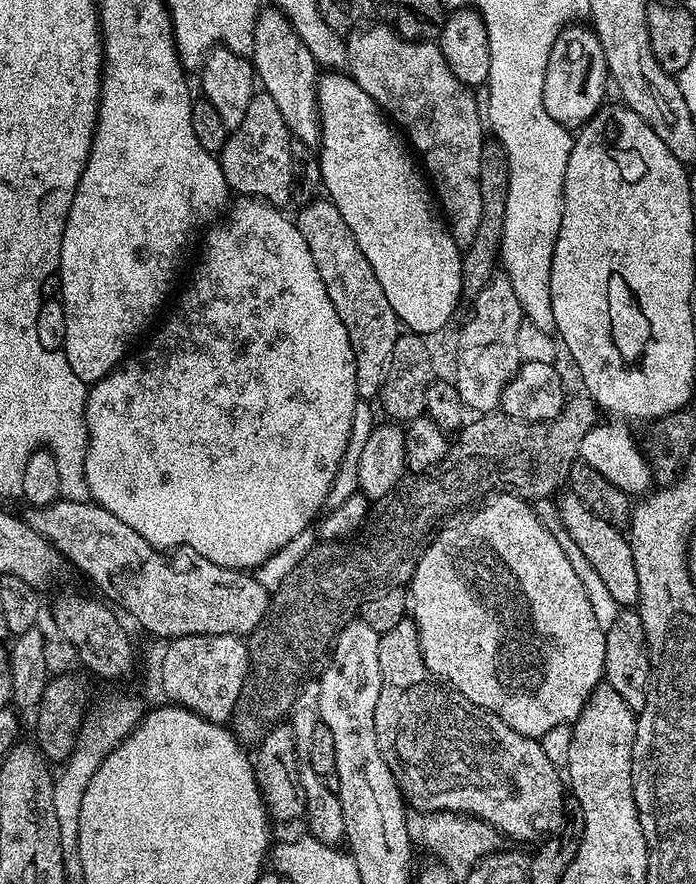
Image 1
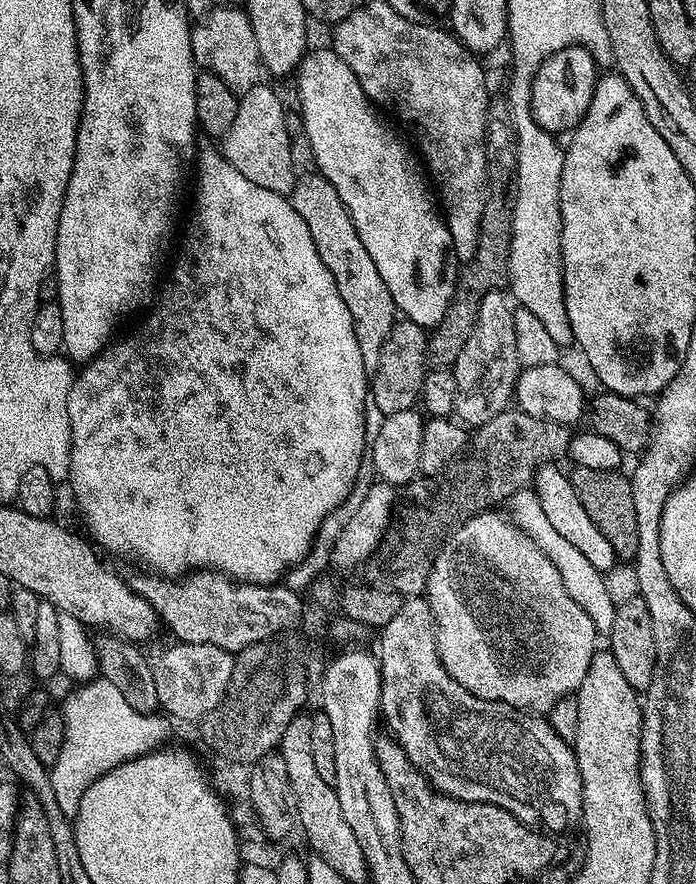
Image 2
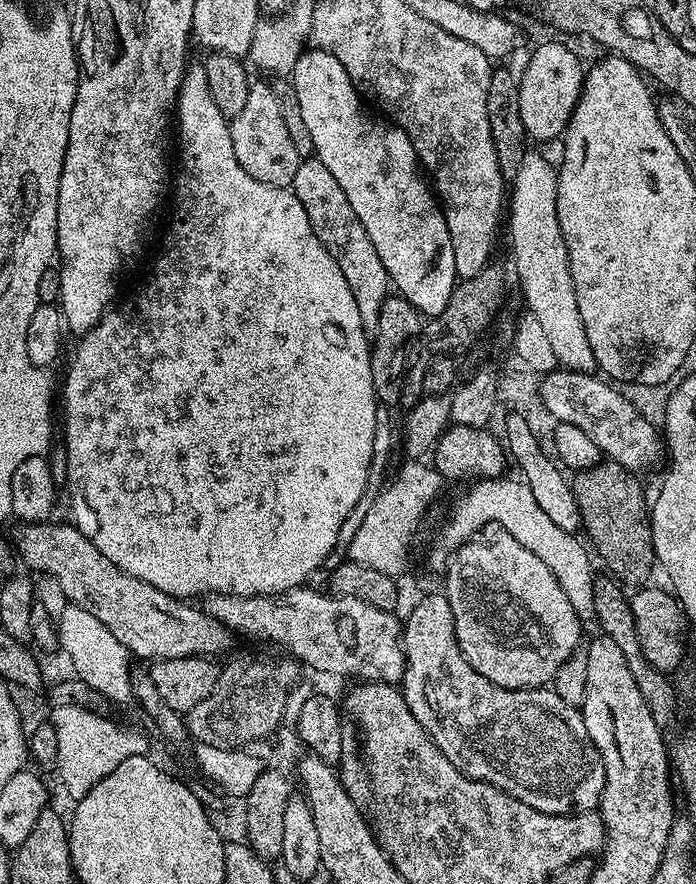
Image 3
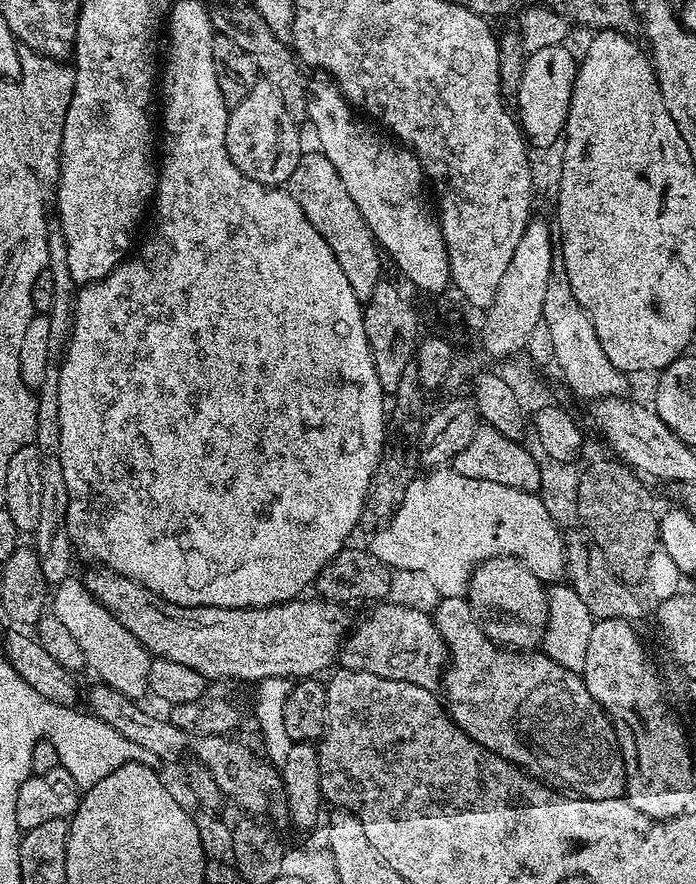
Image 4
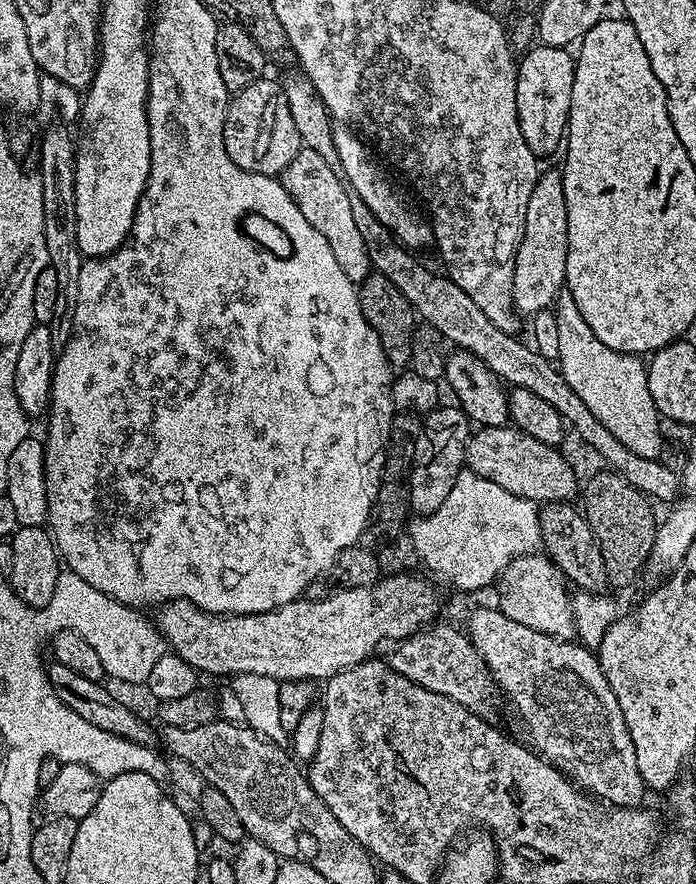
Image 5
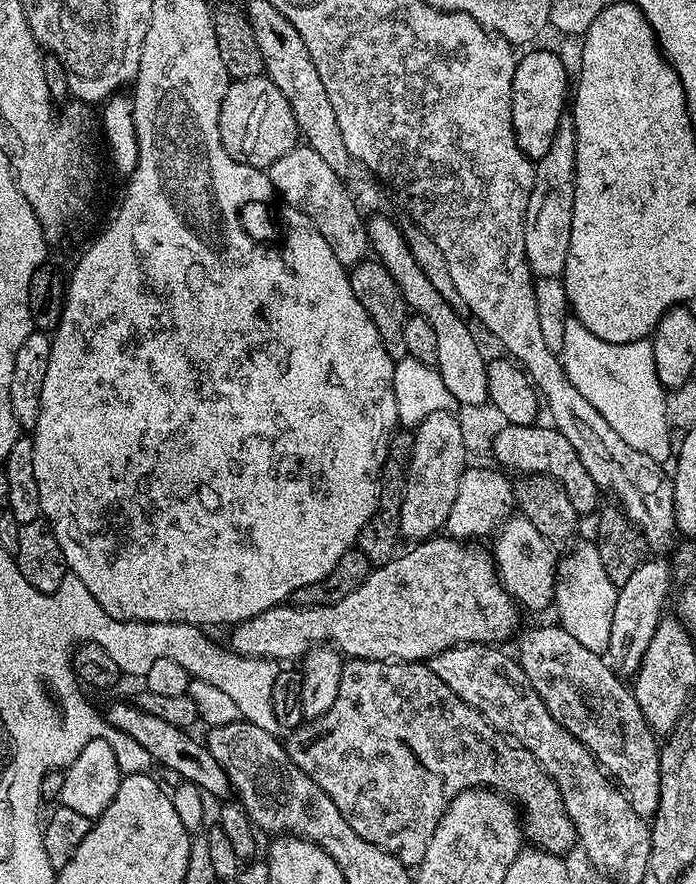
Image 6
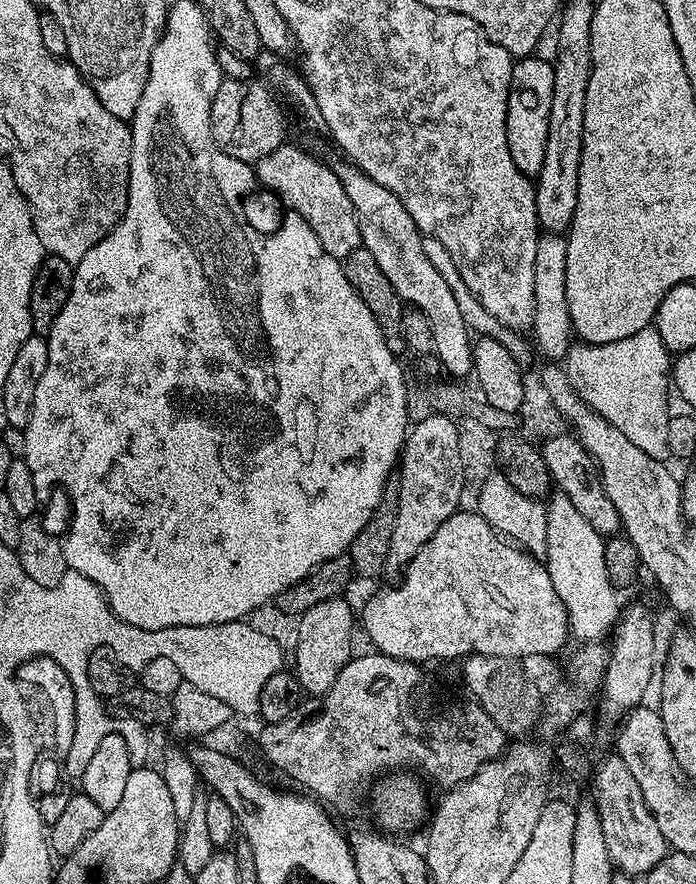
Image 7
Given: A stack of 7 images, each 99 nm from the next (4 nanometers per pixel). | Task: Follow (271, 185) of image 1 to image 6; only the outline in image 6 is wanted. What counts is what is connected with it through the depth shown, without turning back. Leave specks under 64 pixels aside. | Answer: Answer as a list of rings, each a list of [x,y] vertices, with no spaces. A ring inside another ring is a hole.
[[[267,75],[254,78],[232,80],[226,90],[226,98],[222,98],[222,110],[218,118],[222,146],[226,146],[226,154],[242,164],[267,170],[282,154],[297,147],[298,129],[294,110],[290,110],[290,102],[286,102],[286,94],[274,86]]]

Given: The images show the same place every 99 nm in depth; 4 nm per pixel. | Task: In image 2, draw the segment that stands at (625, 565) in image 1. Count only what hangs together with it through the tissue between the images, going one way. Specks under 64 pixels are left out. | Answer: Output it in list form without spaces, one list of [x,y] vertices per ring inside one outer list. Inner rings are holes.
[[[549,462],[541,464],[536,469],[536,474],[532,477],[530,484],[538,502],[542,505],[546,519],[554,525],[554,531],[560,537],[567,538],[590,561],[590,566],[608,572],[610,568],[618,564],[614,546],[610,546],[610,541],[602,535],[602,530],[598,530],[598,526],[590,522],[590,514],[586,514],[586,506],[582,506],[582,498],[578,498],[578,490],[574,490],[571,475],[567,471],[563,472],[558,465],[559,463]]]

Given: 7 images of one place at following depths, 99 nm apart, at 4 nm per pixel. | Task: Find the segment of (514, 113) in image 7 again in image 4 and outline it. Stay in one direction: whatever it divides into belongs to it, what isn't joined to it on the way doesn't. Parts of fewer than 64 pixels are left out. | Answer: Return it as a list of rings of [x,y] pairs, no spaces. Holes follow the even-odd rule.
[[[564,44],[546,46],[546,50],[533,52],[525,59],[522,82],[514,97],[514,104],[520,107],[518,123],[524,139],[533,149],[548,148],[555,140],[557,143],[563,137],[577,67],[577,57],[572,57],[571,50]]]

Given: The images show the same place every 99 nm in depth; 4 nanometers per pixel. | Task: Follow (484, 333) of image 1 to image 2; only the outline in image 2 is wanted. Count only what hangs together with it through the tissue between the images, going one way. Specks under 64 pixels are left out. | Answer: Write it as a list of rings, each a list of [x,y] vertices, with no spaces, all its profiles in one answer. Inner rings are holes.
[[[503,291],[486,294],[478,310],[478,322],[466,338],[466,346],[458,354],[454,371],[458,382],[455,419],[461,425],[479,426],[498,418],[498,414],[509,411],[516,391],[516,379],[520,377],[521,366],[518,350],[514,343],[513,305]]]

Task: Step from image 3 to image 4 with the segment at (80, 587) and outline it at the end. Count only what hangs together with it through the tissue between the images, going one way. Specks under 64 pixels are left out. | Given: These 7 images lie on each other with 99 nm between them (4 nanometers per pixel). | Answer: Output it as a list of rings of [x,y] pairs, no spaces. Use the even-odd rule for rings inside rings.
[[[92,566],[88,573],[83,573],[82,579],[93,598],[106,606],[106,610],[110,610],[110,614],[114,614],[114,618],[118,618],[118,622],[122,622],[122,626],[126,626],[126,630],[130,630],[130,634],[134,634],[138,642],[142,642],[149,654],[170,662],[182,662],[182,666],[198,670],[198,674],[202,674],[208,682],[259,682],[279,676],[319,677],[319,672],[327,673],[337,663],[340,645],[350,628],[348,616],[344,613],[347,611],[341,605],[319,598],[297,598],[287,600],[285,604],[271,604],[269,608],[187,608],[164,600],[158,594],[146,590],[146,586],[103,566]]]

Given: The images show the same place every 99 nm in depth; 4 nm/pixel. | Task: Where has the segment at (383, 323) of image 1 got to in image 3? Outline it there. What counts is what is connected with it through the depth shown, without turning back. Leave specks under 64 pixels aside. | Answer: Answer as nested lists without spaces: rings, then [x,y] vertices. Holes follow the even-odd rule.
[[[304,158],[290,187],[298,202],[302,202],[302,210],[306,210],[306,218],[310,218],[314,234],[318,234],[318,242],[322,242],[322,246],[330,250],[330,258],[338,262],[338,270],[342,270],[346,286],[350,286],[350,294],[354,294],[362,326],[365,330],[374,330],[378,326],[382,302],[390,295],[388,271],[386,266],[382,266],[382,258],[378,258],[378,250],[374,250],[374,242],[370,242],[362,222],[358,222],[358,214],[354,214],[342,186],[338,186],[334,174],[330,174],[320,160]]]

